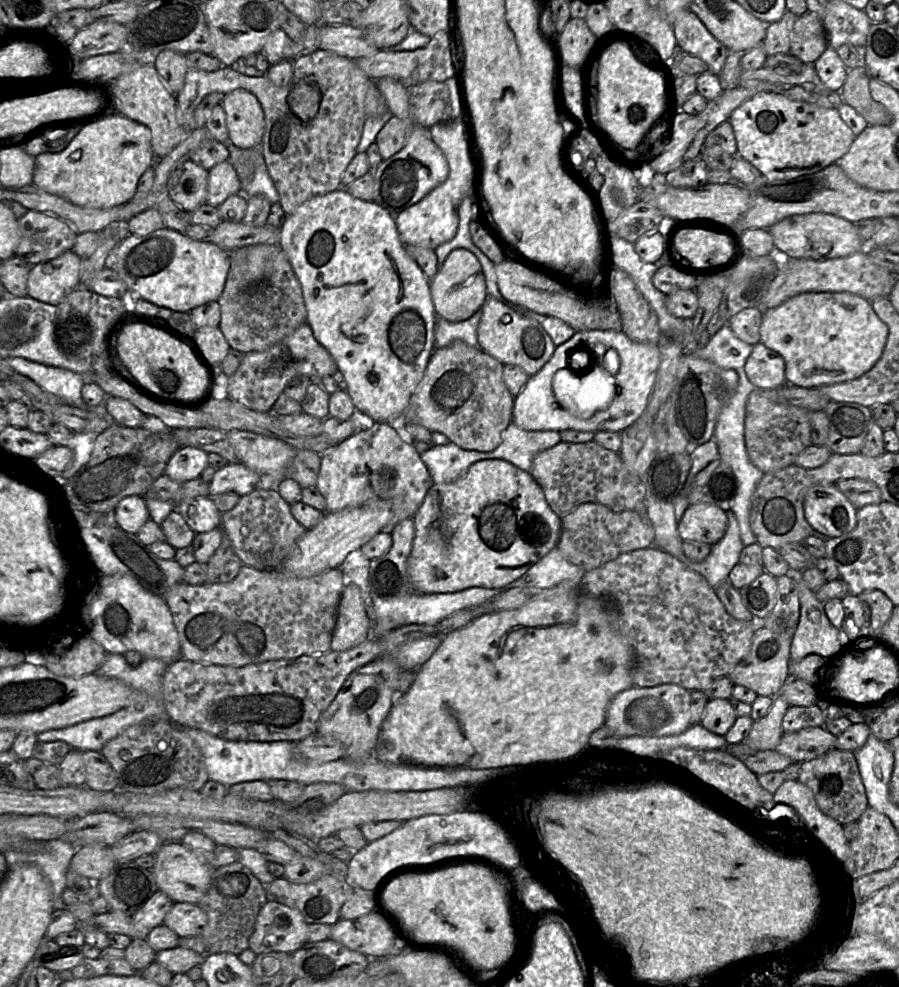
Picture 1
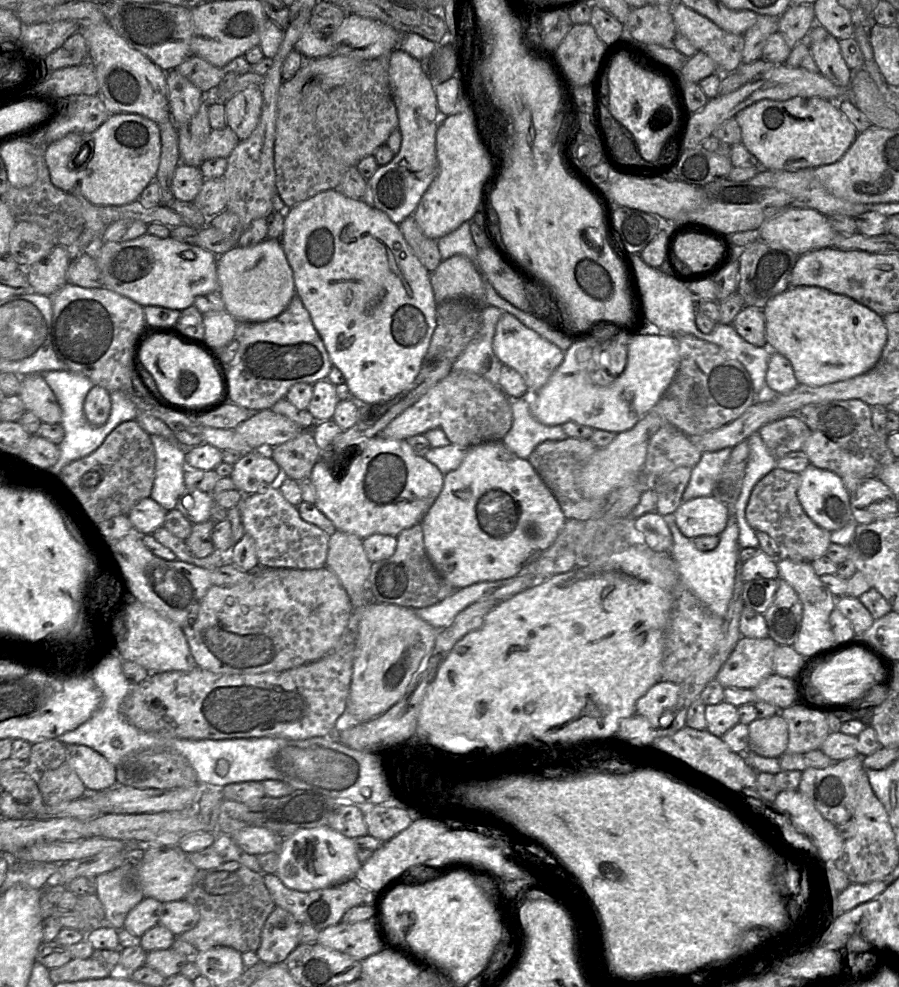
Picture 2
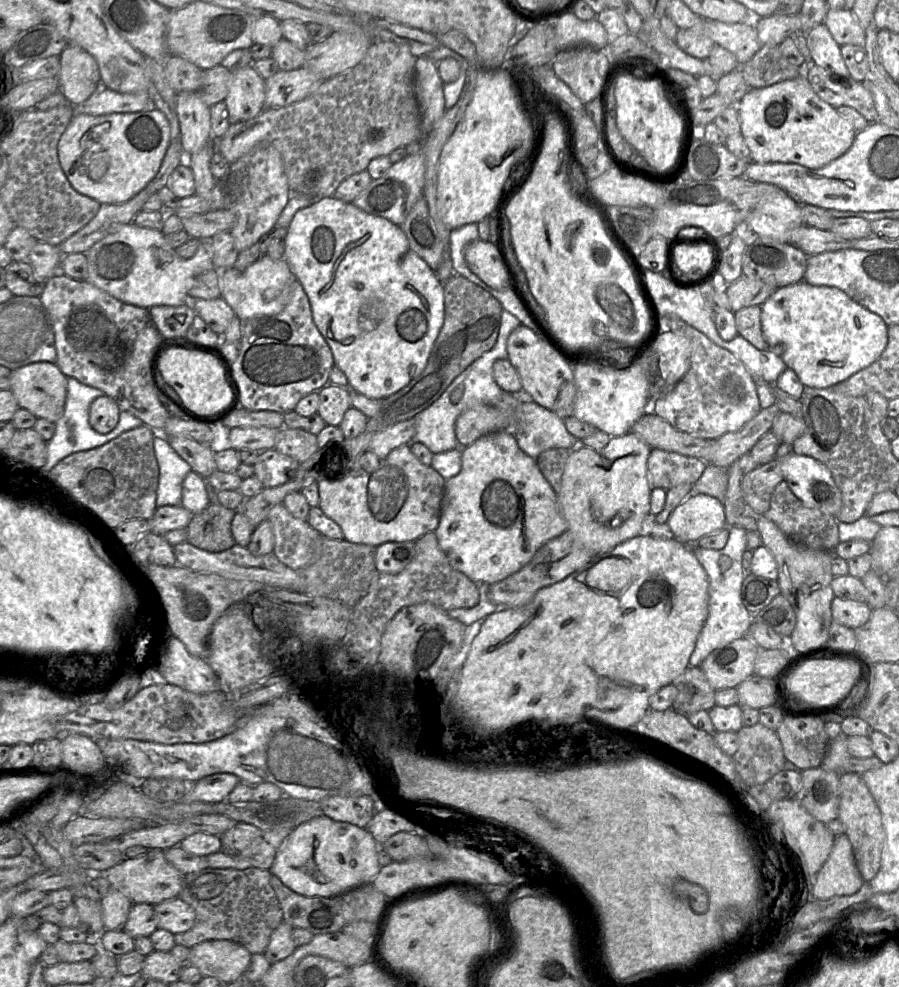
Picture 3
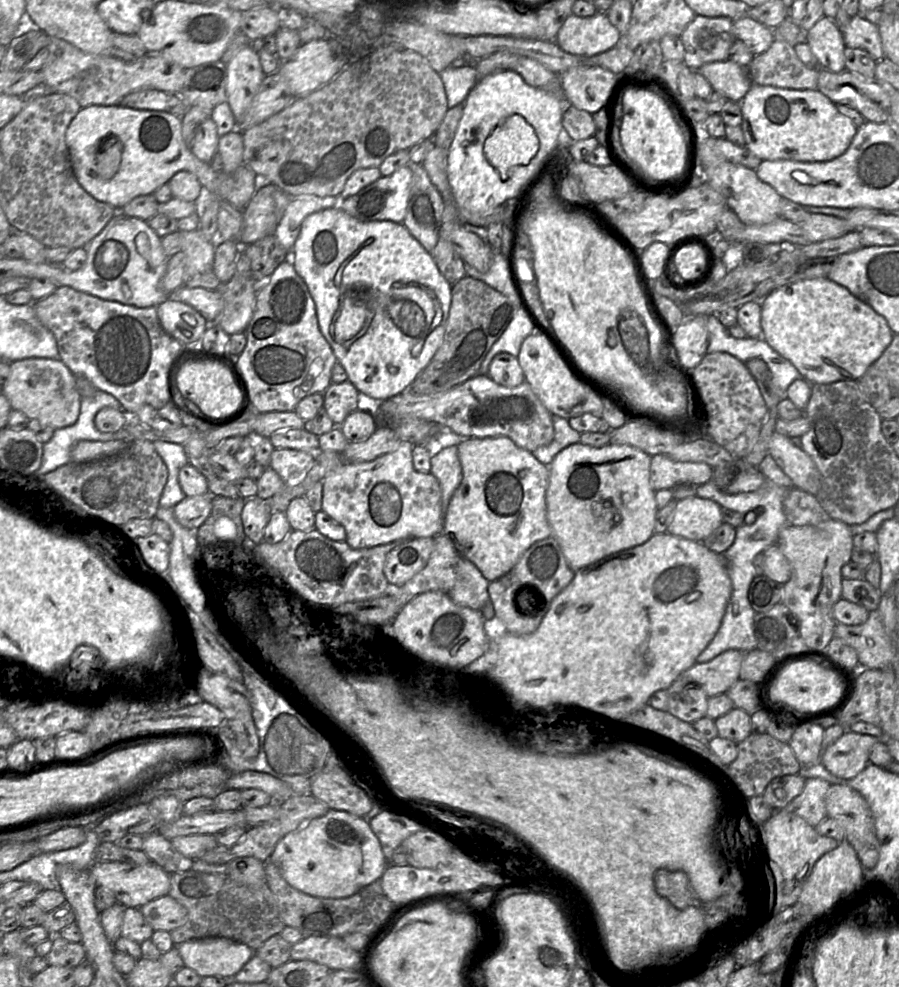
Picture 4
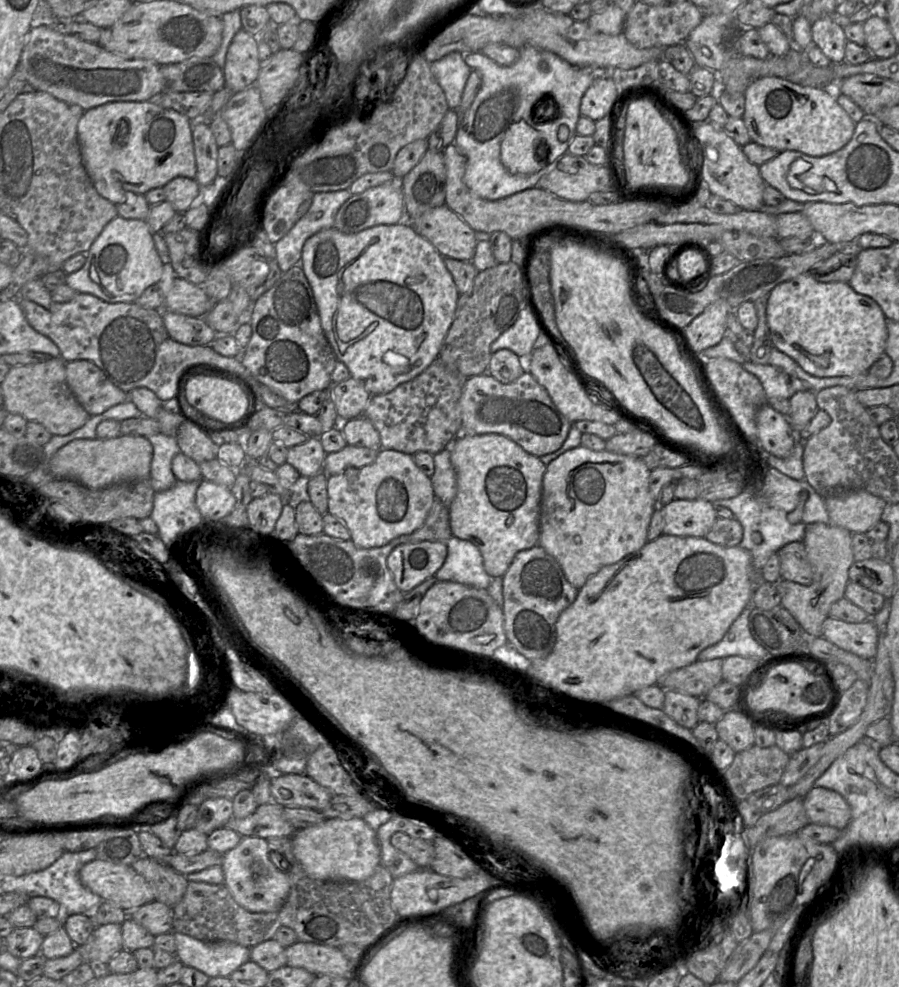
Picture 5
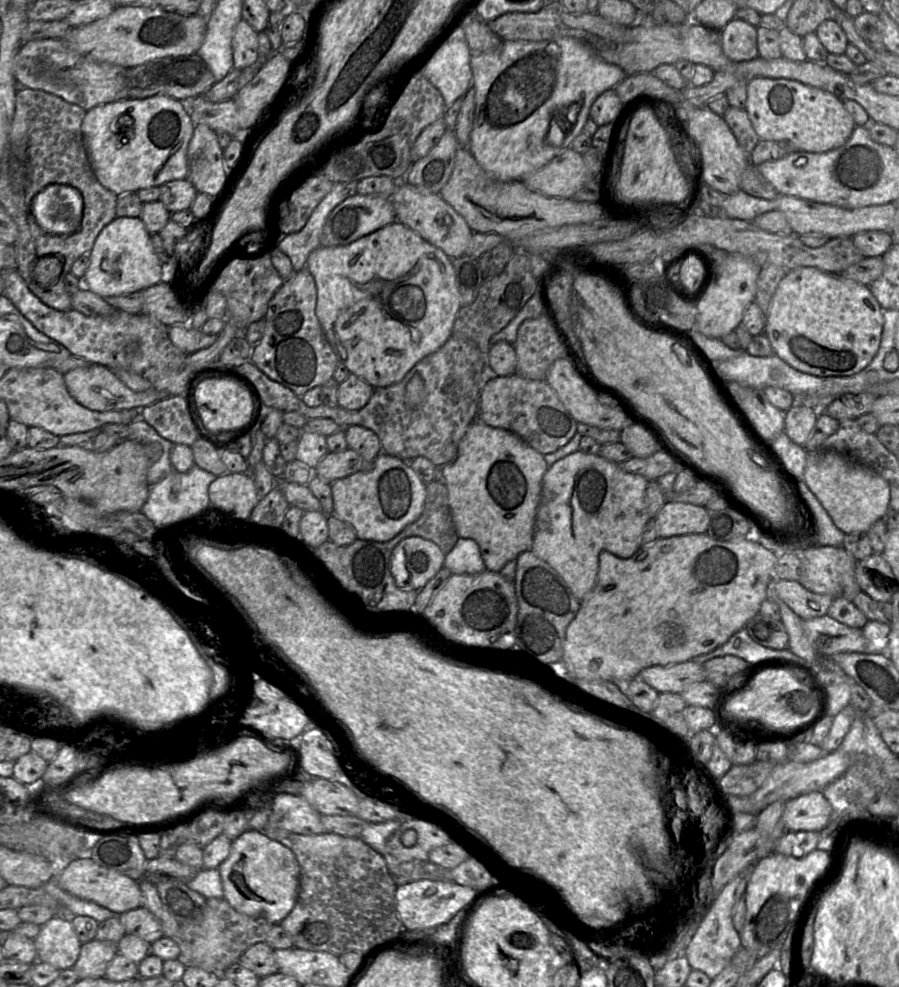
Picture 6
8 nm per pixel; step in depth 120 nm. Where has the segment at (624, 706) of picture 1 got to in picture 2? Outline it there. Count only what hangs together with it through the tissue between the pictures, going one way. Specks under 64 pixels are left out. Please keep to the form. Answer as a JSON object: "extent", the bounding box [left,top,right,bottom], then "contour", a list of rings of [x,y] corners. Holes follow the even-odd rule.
{"extent":[634,681,680,717],"contour":[[[659,681],[638,699],[634,715],[657,717],[676,705],[680,692],[680,684]]]}

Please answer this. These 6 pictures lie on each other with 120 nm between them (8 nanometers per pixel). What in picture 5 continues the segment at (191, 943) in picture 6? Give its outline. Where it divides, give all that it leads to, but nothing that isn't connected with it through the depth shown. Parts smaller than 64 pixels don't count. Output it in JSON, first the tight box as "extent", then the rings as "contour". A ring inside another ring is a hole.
{"extent":[173,881,281,948],"contour":[[[189,881],[182,900],[173,909],[173,931],[201,941],[227,941],[252,948],[273,939],[281,926],[278,912],[250,912],[241,907],[223,884]]]}

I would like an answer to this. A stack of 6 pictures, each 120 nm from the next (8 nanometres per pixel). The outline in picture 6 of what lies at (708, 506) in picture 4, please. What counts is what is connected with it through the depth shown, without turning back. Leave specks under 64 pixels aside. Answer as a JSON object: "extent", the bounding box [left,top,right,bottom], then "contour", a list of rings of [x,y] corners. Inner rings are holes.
{"extent":[657,501,710,538],"contour":[[[666,501],[657,513],[658,538],[706,533],[710,516],[704,506],[684,502]]]}

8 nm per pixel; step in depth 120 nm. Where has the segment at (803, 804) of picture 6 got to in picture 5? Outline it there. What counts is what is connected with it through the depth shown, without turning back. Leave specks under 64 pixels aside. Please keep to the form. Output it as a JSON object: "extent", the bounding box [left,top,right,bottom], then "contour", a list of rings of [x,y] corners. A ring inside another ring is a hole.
{"extent":[803,786,851,830],"contour":[[[813,786],[803,800],[810,823],[843,830],[851,820],[849,804],[834,790]]]}

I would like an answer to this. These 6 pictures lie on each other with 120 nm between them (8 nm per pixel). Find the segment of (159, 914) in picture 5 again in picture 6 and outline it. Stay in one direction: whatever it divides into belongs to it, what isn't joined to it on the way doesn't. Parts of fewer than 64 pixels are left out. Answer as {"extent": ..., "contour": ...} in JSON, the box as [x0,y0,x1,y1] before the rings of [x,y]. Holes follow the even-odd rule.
{"extent":[119,907,164,944],"contour":[[[139,907],[119,915],[126,934],[133,934],[152,944],[164,936],[160,921],[146,908]]]}

